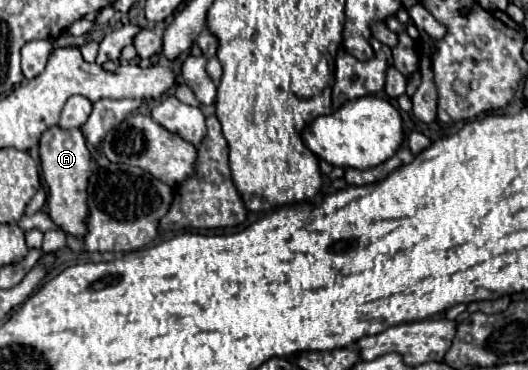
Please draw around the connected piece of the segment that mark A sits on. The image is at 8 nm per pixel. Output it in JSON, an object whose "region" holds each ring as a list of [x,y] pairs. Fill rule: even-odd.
{"region":[[[59,125],[49,127],[39,139],[39,157],[41,171],[47,183],[47,201],[51,219],[65,231],[75,237],[85,235],[85,213],[87,213],[87,181],[91,175],[91,153],[87,149],[81,129],[61,129]]]}

